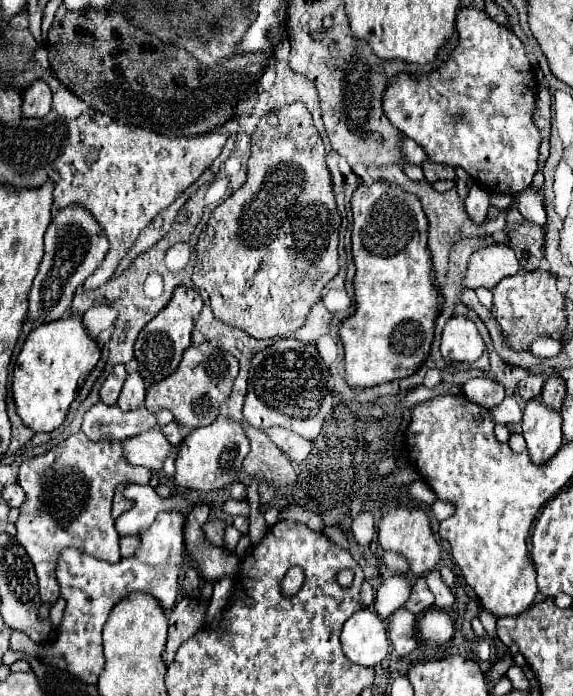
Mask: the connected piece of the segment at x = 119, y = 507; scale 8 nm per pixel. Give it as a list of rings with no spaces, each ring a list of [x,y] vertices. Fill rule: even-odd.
[[[123,483],[119,489],[117,489],[114,499],[113,499],[113,505],[112,505],[112,517],[117,520],[121,513],[129,510],[132,506],[127,506],[127,503],[122,503],[122,490],[125,488],[125,486],[128,483]]]

